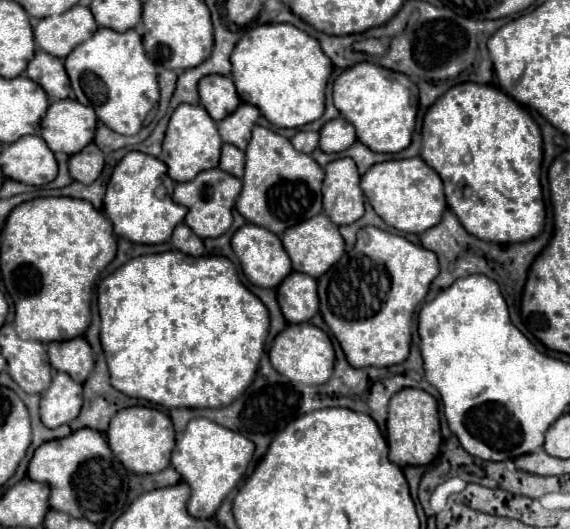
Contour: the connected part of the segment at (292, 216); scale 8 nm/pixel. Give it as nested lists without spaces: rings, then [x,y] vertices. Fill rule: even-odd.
[[[255,126],[253,138],[245,150],[245,176],[243,190],[237,198],[237,212],[251,224],[269,228],[273,234],[283,234],[287,228],[301,224],[323,212],[321,182],[325,178],[323,168],[311,154],[297,152],[293,144],[281,134]]]

